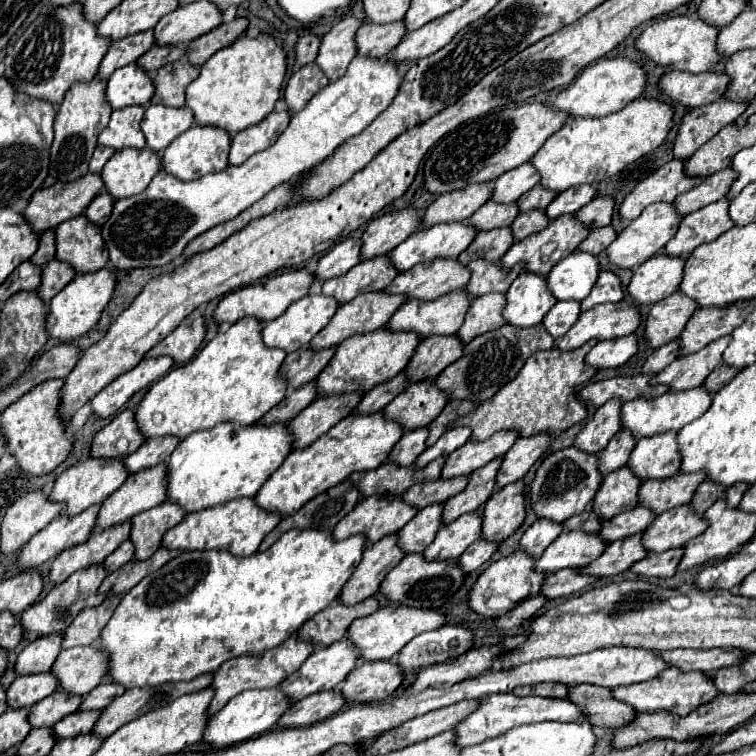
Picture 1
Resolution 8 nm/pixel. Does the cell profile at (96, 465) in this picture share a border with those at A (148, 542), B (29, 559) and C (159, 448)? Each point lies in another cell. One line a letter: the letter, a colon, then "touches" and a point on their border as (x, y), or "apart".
A: apart
B: touches (81, 512)
C: touches (125, 466)

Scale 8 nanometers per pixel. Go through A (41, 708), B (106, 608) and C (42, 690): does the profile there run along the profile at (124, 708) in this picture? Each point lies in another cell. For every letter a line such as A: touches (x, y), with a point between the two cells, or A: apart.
A: apart
B: apart
C: apart

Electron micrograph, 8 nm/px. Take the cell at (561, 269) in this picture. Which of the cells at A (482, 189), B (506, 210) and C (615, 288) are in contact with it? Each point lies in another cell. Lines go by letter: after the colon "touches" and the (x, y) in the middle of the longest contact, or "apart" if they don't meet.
A: apart
B: apart
C: touches (592, 287)

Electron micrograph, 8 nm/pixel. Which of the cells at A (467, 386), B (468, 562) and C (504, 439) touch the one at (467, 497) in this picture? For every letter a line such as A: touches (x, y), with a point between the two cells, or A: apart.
A: apart
B: apart
C: touches (485, 464)

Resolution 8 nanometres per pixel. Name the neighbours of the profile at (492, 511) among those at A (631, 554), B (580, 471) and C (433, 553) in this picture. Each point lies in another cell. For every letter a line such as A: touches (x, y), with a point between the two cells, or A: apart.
A: apart
B: touches (526, 499)
C: touches (482, 523)

